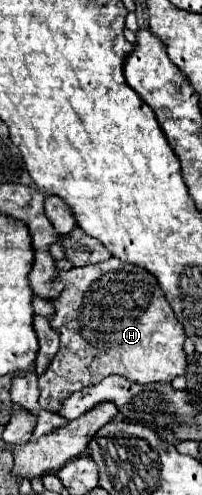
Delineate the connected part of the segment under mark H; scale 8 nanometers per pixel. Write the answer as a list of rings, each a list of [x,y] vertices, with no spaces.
[[[110,258],[100,264],[72,266],[70,270],[60,270],[56,280],[64,284],[62,292],[50,300],[52,316],[50,328],[60,336],[60,350],[48,364],[46,372],[40,376],[40,406],[50,412],[60,412],[64,398],[68,394],[82,390],[90,384],[98,384],[110,374],[120,374],[130,382],[152,384],[152,382],[172,382],[186,370],[184,354],[184,330],[178,324],[170,304],[166,302],[158,282],[144,268],[130,266],[118,258]]]

